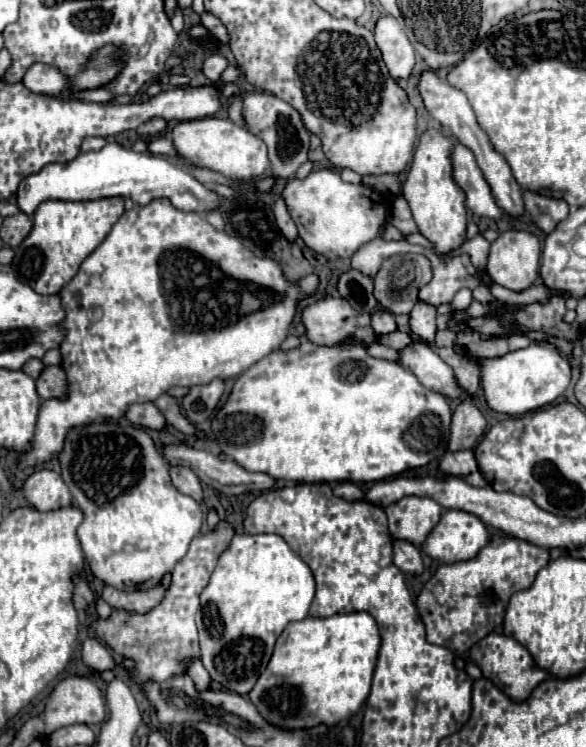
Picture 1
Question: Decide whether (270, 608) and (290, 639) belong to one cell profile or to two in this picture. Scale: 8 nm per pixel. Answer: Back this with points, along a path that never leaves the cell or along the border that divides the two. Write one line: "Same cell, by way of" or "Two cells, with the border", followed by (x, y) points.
Two cells, with the border (246, 696), (255, 686), (259, 675), (267, 668), (275, 648), (275, 643), (285, 630), (285, 627), (289, 623), (302, 621), (309, 616)

